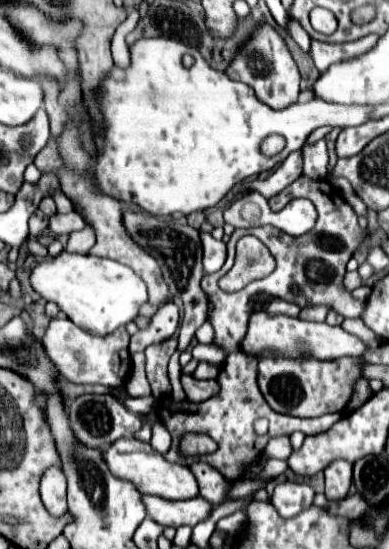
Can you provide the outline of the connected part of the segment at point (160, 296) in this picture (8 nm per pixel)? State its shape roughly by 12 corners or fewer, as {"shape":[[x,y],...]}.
{"shape":[[59,173],[97,243],[89,253],[131,267],[149,303],[167,299],[157,261],[125,231],[123,203],[87,179]]}

